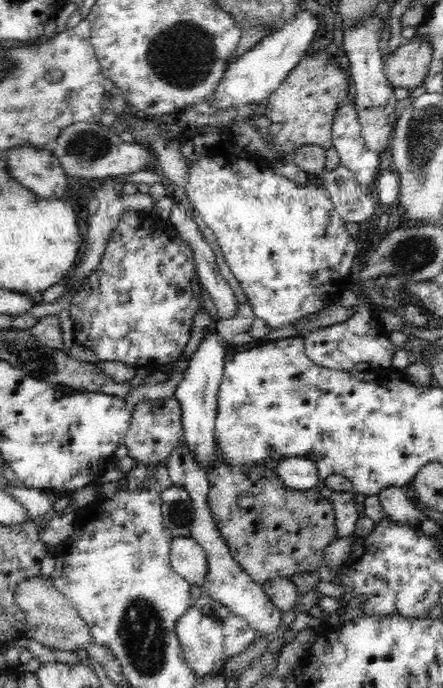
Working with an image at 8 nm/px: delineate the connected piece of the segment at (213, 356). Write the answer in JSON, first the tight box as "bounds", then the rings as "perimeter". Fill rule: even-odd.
{"bounds":[174,336,226,472],"perimeter":[[[218,336],[204,338],[200,348],[190,358],[190,366],[187,366],[186,374],[182,374],[174,392],[182,409],[182,440],[196,454],[196,461],[200,462],[200,468],[204,468],[205,472],[218,460],[214,424],[217,417],[217,392],[224,374],[224,354],[226,346],[218,340]]]}

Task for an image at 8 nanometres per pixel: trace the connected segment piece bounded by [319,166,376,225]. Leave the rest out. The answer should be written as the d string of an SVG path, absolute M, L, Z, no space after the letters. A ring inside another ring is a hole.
M339 166L332 172L324 169L319 177L336 212L345 222L359 225L372 217L376 208L374 198L358 187L348 168Z

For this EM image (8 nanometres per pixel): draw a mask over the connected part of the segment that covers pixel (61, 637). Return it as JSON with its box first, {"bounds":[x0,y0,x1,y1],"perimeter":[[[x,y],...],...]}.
{"bounds":[15,574,93,652],"perimeter":[[[41,574],[34,578],[24,579],[15,590],[15,603],[24,611],[27,620],[25,636],[52,649],[76,652],[93,642],[89,626],[73,607],[73,602],[64,596],[52,583],[52,579]]]}

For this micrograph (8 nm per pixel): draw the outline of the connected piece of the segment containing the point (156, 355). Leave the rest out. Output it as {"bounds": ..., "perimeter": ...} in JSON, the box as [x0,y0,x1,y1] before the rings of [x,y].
{"bounds":[70,210,206,366],"perimeter":[[[144,210],[124,212],[122,222],[112,231],[112,236],[108,240],[108,245],[104,254],[102,254],[102,260],[100,264],[96,266],[96,270],[93,270],[87,276],[86,284],[82,285],[76,292],[76,296],[72,299],[72,306],[70,310],[70,317],[74,322],[74,335],[76,335],[76,342],[86,346],[88,350],[92,350],[101,361],[106,362],[124,362],[128,366],[162,366],[162,364],[170,364],[175,362],[181,357],[186,344],[188,344],[188,338],[190,338],[190,331],[194,322],[195,315],[202,309],[206,309],[204,300],[202,299],[202,289],[199,281],[199,276],[196,272],[194,252],[193,249],[183,242],[182,236],[178,231],[174,231],[169,222],[163,222],[157,220],[154,216],[155,210]]]}

